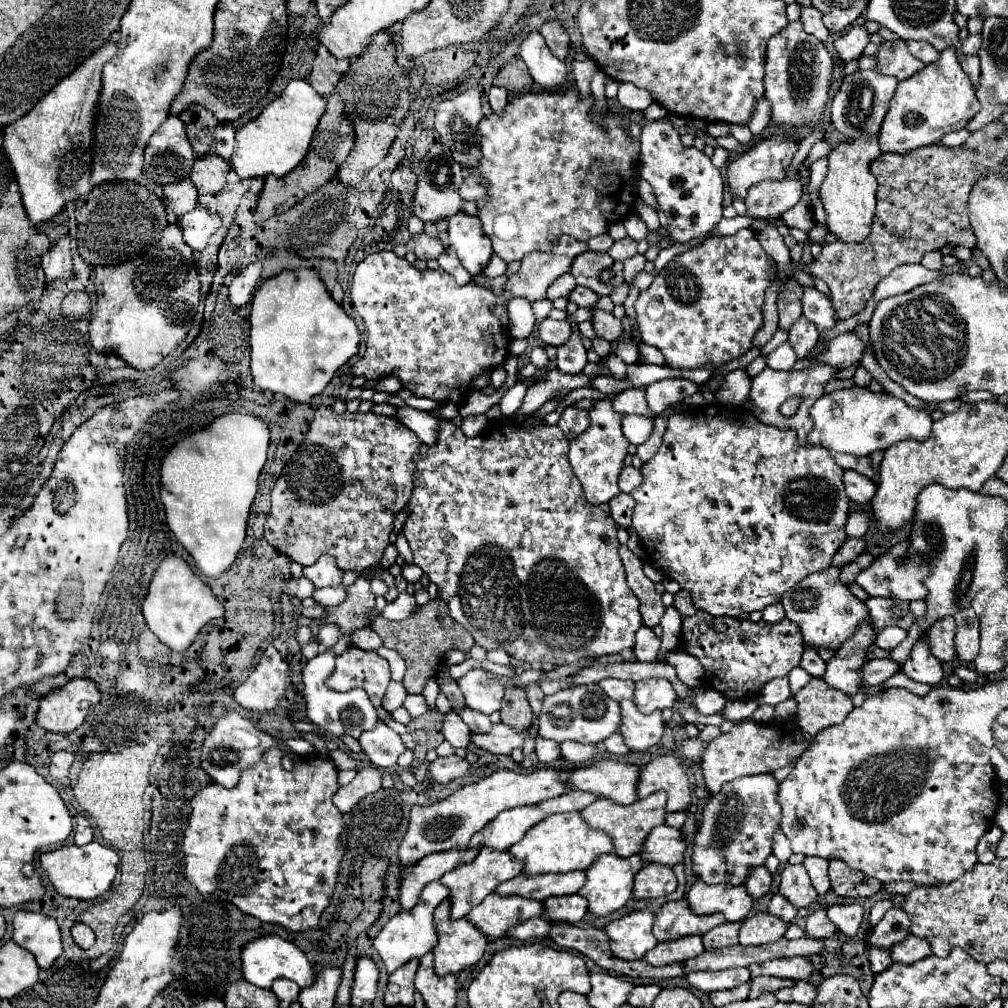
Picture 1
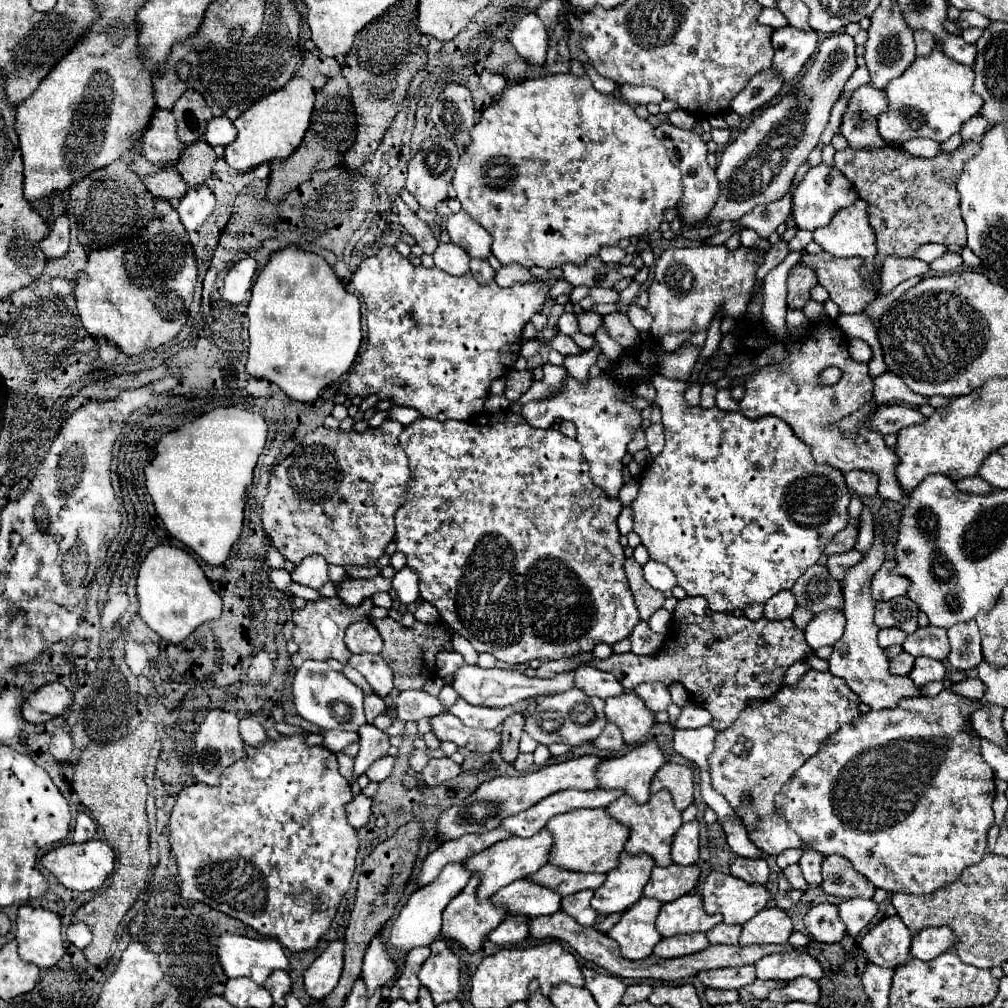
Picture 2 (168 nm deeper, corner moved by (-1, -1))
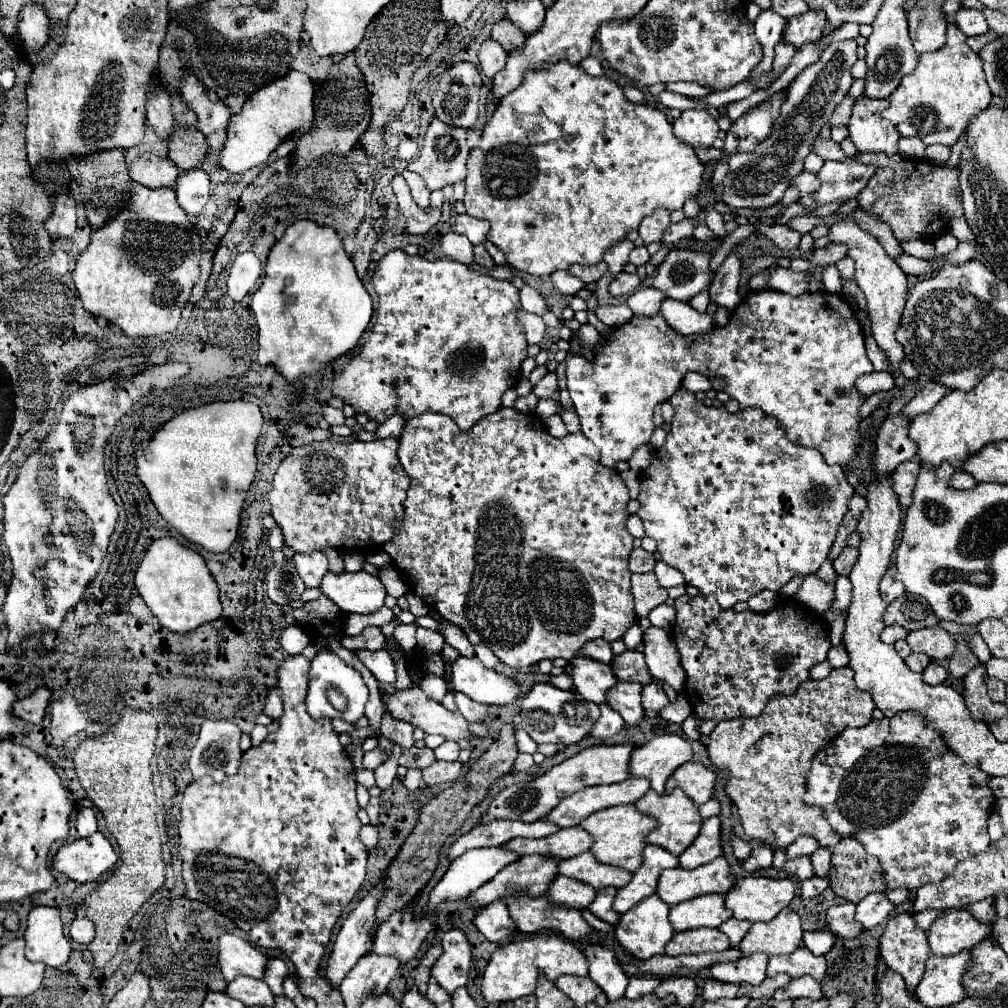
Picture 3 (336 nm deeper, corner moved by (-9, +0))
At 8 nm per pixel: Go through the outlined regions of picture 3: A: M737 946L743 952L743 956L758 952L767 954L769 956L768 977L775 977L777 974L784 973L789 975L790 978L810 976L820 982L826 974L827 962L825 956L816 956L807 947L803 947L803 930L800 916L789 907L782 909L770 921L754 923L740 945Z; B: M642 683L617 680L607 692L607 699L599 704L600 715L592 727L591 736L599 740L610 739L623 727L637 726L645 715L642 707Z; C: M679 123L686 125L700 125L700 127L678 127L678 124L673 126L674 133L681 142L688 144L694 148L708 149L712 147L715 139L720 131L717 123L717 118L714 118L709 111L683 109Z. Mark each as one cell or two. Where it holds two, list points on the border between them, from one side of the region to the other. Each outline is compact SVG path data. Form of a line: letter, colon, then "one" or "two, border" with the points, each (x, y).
A: two, border (802, 946), (788, 953), (778, 953), (769, 956)
B: two, border (605, 702), (623, 718), (626, 724)
C: one

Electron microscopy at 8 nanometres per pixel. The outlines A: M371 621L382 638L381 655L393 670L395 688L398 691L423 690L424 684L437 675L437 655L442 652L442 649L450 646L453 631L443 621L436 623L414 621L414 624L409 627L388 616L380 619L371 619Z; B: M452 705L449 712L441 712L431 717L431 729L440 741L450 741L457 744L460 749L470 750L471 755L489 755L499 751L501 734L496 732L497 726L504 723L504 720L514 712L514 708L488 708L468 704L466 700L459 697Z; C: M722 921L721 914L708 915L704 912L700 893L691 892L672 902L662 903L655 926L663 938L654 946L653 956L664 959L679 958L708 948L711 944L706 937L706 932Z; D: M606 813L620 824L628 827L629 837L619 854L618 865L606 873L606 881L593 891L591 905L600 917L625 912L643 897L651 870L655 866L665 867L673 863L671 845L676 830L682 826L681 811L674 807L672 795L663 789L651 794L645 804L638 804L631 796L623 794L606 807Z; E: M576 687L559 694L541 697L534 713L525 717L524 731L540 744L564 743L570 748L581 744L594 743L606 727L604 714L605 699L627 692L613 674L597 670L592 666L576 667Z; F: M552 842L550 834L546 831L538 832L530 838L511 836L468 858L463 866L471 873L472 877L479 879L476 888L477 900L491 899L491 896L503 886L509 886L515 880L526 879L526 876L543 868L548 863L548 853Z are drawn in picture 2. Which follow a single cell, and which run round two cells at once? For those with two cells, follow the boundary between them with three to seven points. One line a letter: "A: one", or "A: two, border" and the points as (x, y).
A: one
B: two, border (450, 710), (465, 725), (494, 729)
C: two, border (705, 933), (677, 933), (663, 938)
D: two, border (622, 851), (630, 854), (646, 853), (655, 865)
E: two, border (574, 687), (579, 688), (590, 696), (604, 699)
F: one

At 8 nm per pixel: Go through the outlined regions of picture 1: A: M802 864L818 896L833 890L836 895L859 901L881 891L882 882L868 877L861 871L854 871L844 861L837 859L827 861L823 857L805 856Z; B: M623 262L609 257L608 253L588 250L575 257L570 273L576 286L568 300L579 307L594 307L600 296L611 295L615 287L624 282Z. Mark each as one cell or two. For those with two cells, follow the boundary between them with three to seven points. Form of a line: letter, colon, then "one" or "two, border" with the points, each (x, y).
A: two, border (828, 861), (827, 875), (830, 889)
B: two, border (576, 286), (588, 286), (600, 295)

